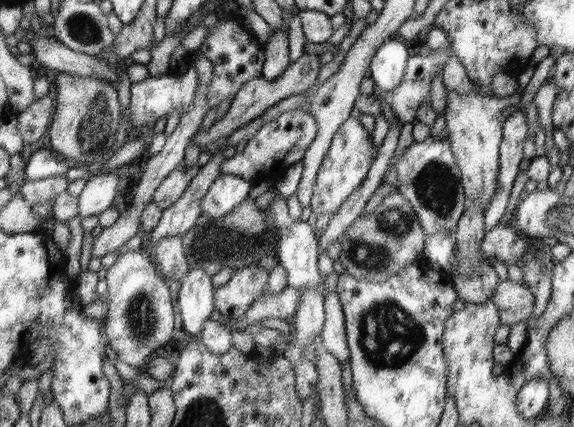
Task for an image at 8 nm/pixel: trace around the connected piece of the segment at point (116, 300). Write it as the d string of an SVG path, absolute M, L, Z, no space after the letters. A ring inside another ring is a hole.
M141 249L120 254L105 277L108 286L109 310L105 316L105 332L108 343L117 357L138 368L152 357L152 353L172 339L174 331L174 307L170 289L156 273L150 256Z

